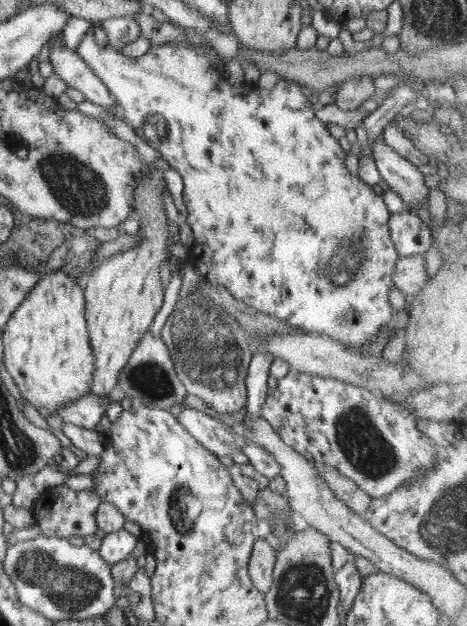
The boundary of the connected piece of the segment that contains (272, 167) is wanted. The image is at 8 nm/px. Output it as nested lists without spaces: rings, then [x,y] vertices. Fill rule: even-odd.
[[[91,26],[91,29],[87,31],[75,52],[107,84],[109,92],[115,97],[115,101],[122,109],[125,123],[132,126],[142,141],[146,141],[150,147],[158,150],[161,157],[180,173],[184,186],[183,201],[188,211],[186,220],[192,229],[194,245],[200,245],[200,255],[202,255],[201,263],[197,265],[200,268],[199,275],[213,284],[223,285],[236,299],[244,301],[246,305],[254,307],[256,311],[265,313],[270,318],[278,318],[279,321],[288,321],[294,330],[306,329],[308,332],[329,336],[332,340],[344,343],[344,346],[352,352],[364,354],[365,349],[370,346],[370,342],[376,338],[377,332],[379,334],[385,327],[392,330],[391,336],[407,328],[410,304],[403,310],[396,311],[388,300],[388,293],[395,288],[393,271],[399,257],[389,234],[388,222],[391,213],[388,212],[388,208],[384,204],[382,194],[378,195],[371,185],[361,182],[358,174],[352,174],[346,168],[344,164],[346,151],[340,146],[338,140],[330,135],[327,125],[316,118],[312,107],[310,107],[309,98],[314,94],[310,87],[298,83],[294,78],[287,78],[281,79],[272,88],[250,84],[247,91],[245,85],[236,86],[228,82],[223,77],[223,73],[218,73],[210,65],[210,61],[206,57],[196,55],[197,51],[193,45],[152,45],[144,55],[133,58],[121,54],[119,50],[108,45],[106,47],[98,45],[94,40],[94,26]],[[349,237],[355,241],[357,252],[363,255],[363,262],[359,265],[359,270],[353,275],[349,285],[335,286],[320,271],[339,251],[343,241],[349,241]]]

